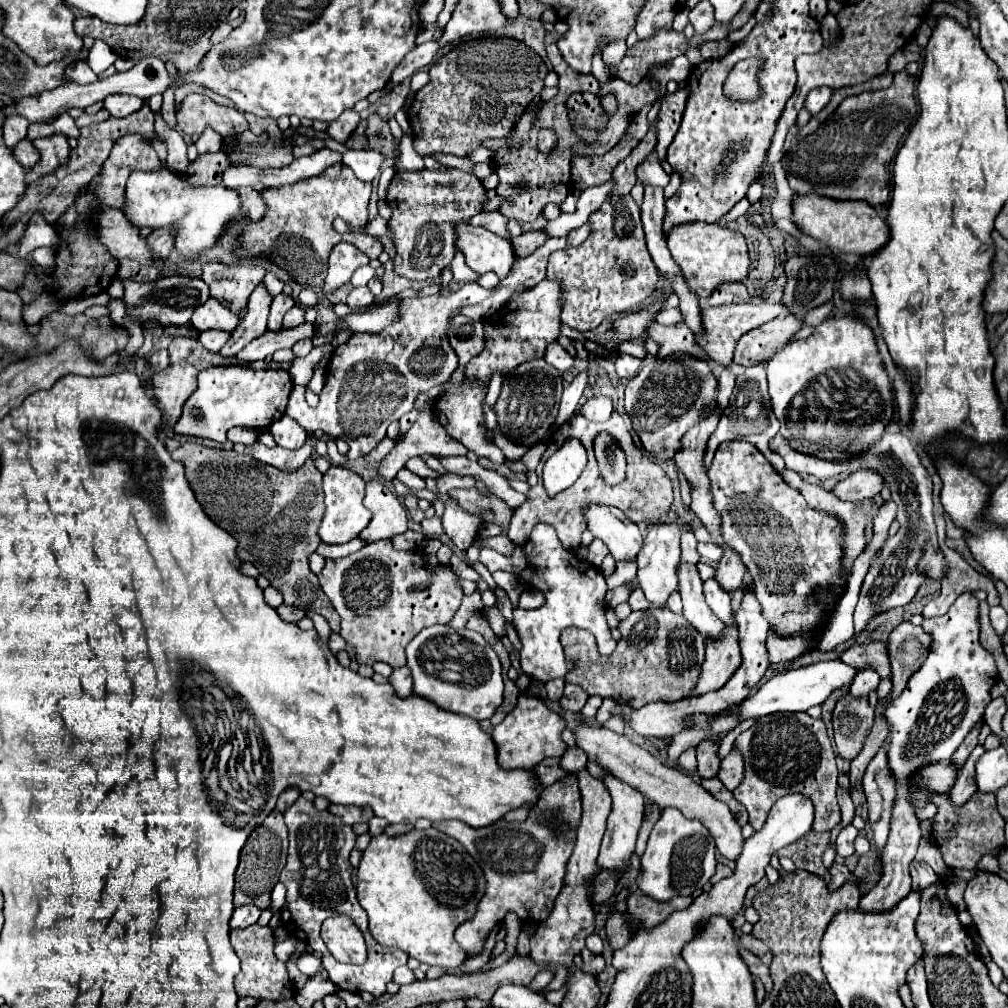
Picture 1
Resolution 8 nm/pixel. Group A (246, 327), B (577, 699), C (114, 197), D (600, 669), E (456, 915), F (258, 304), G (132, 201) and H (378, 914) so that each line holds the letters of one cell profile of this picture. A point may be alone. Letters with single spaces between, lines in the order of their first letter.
A F
B
C
D
E H
G

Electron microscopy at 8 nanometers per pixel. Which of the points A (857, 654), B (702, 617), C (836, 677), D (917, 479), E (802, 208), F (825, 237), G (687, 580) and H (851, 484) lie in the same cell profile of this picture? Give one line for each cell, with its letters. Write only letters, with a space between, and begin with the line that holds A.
A
B G
C
D
E F
H

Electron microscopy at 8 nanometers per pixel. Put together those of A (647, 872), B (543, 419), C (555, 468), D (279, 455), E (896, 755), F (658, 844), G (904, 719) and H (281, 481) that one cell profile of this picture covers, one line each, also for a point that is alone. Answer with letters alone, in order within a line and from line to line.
A F
B
C
D
E G
H

